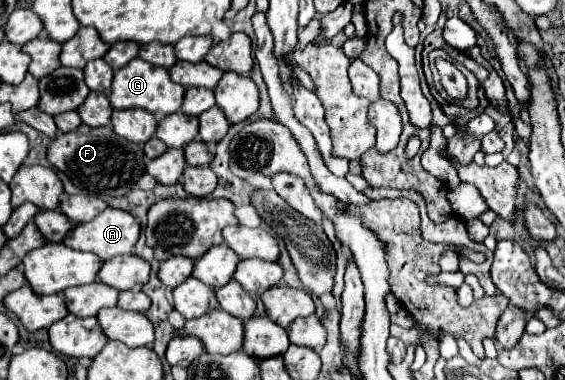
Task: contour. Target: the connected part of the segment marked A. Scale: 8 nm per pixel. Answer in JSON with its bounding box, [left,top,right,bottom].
[64,207,140,261]

